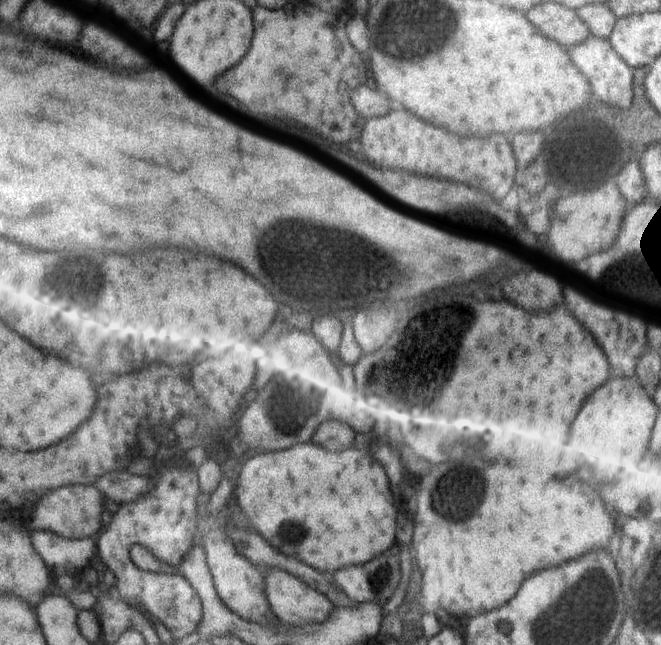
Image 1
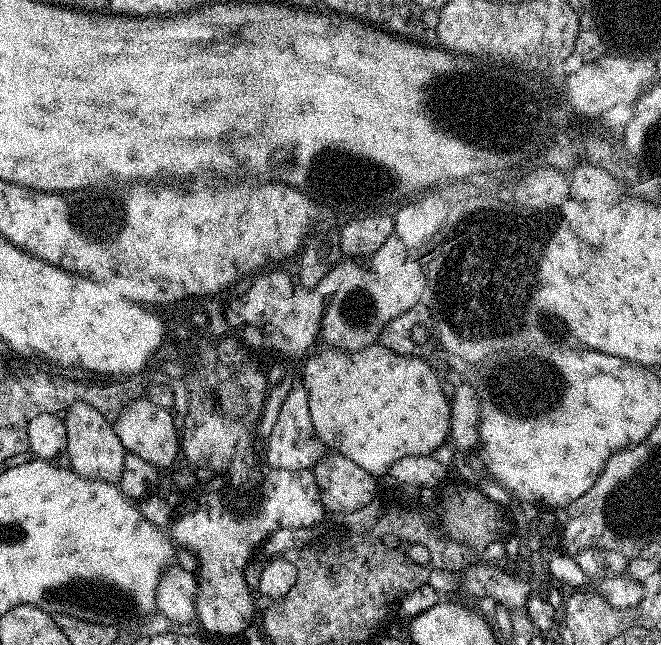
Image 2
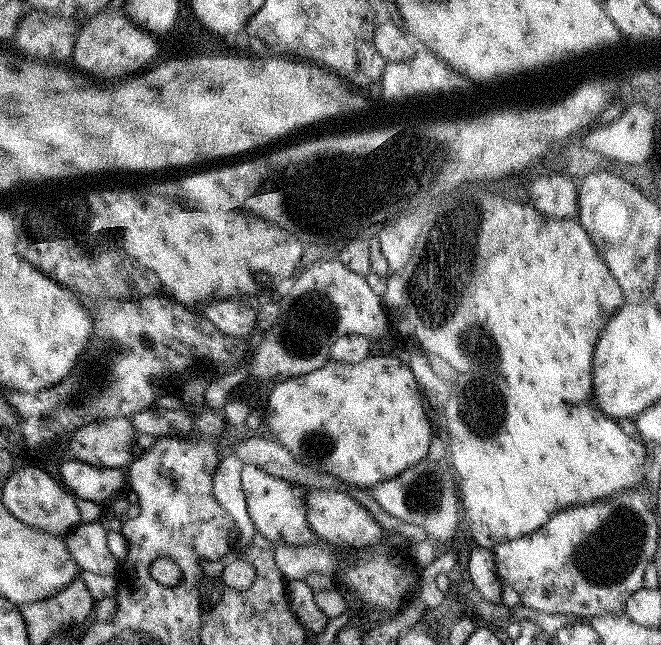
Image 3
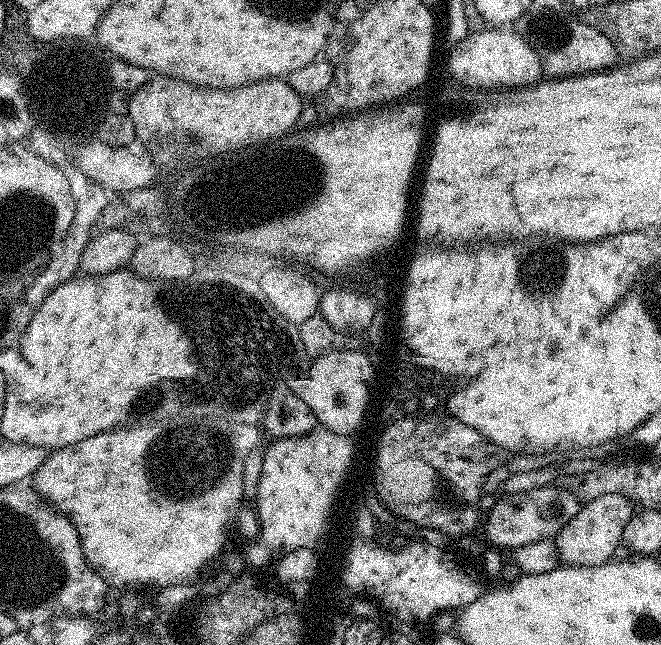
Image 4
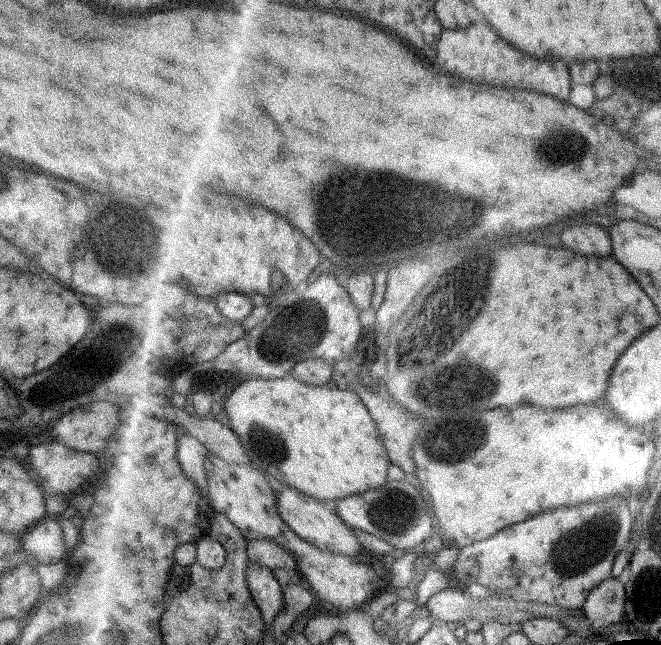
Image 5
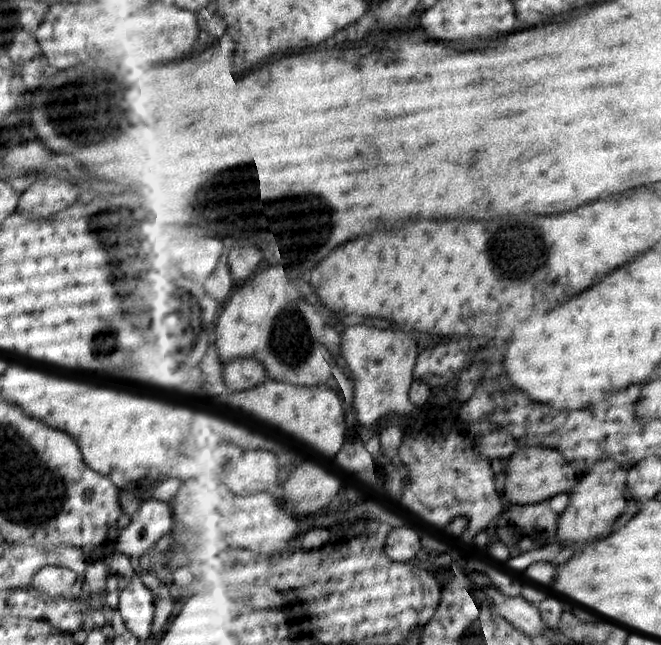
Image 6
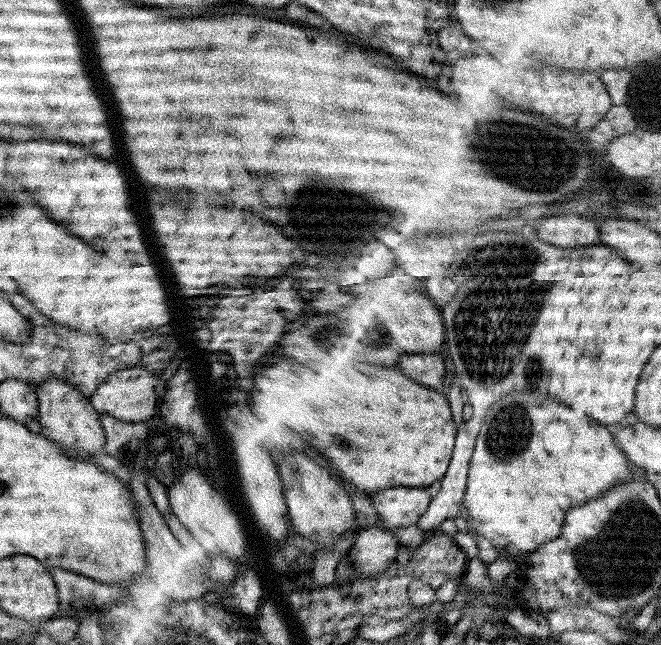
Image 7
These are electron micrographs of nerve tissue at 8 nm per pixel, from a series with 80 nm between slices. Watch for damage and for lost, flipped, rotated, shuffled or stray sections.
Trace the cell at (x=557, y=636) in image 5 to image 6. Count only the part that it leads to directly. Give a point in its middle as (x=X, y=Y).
(x=53, y=581)

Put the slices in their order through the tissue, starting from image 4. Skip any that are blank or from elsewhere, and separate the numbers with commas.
4, 2, 7, 6, 1, 3, 5

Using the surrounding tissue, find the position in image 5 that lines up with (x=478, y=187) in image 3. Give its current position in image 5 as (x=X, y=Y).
(x=500, y=234)

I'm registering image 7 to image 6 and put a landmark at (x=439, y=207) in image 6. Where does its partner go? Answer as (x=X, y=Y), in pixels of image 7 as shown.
(x=182, y=188)

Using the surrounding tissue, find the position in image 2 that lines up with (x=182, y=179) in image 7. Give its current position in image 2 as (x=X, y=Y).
(x=180, y=168)

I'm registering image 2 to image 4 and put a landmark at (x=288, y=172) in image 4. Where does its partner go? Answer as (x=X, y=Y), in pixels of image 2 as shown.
(x=442, y=90)

